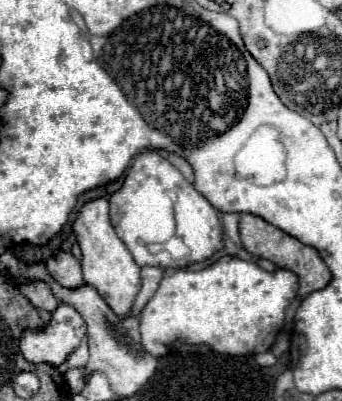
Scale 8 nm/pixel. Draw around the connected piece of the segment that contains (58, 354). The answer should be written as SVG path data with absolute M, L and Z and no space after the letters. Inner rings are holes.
M61 303L53 313L51 313L51 321L47 325L43 325L41 329L25 329L19 337L19 349L23 353L23 357L29 363L49 363L53 367L59 367L61 363L65 363L71 353L75 353L85 337L85 323L81 319L81 315L71 307Z

